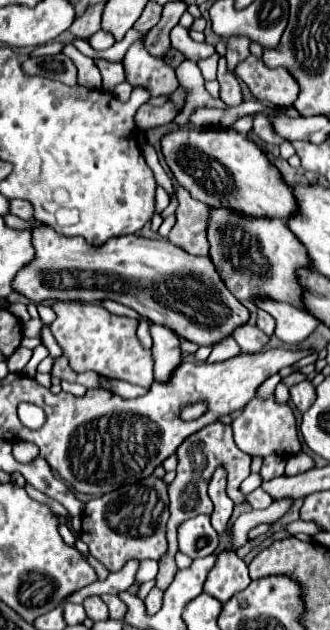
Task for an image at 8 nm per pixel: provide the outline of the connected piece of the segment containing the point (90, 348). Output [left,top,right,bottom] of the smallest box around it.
[50,301,154,389]

